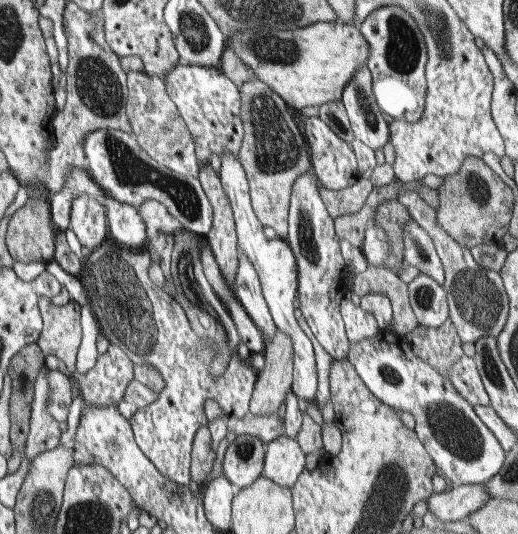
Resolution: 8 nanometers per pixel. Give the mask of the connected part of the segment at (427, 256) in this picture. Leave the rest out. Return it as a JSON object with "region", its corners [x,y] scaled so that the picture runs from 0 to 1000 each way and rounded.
{"region":[[[792,410],[778,427],[778,489],[832,517],[855,536],[859,509],[832,442],[799,412]]]}

